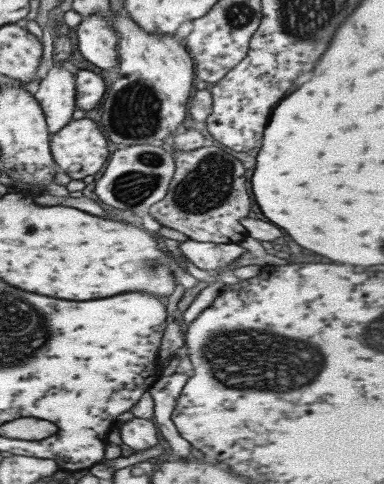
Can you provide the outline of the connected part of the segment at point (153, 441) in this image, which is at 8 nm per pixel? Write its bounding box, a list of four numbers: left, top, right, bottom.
[119,417,158,451]

